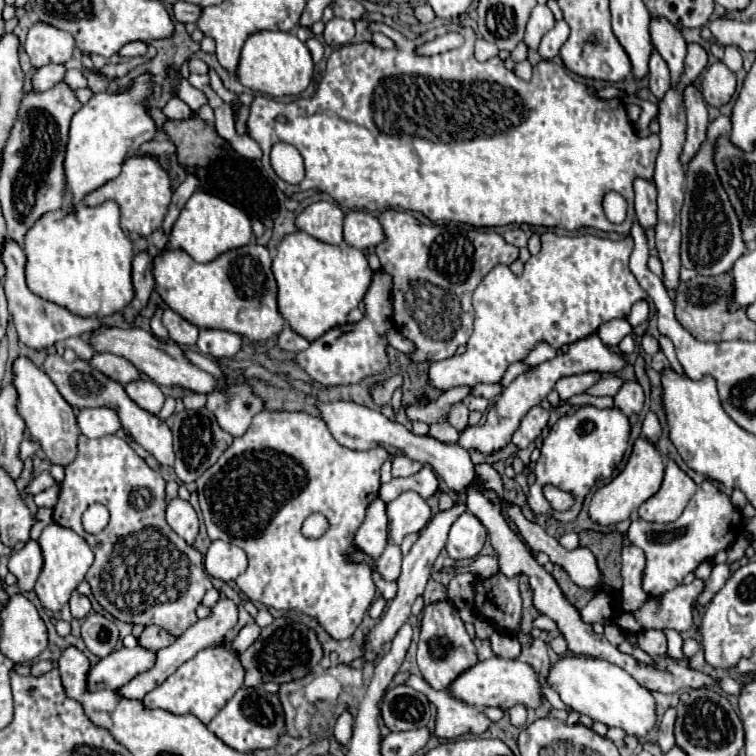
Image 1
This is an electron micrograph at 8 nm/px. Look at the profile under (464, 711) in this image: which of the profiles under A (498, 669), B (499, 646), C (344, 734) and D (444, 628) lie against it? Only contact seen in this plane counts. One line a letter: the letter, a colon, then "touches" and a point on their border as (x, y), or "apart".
A: touches (465, 701)
B: apart
C: apart
D: touches (444, 691)

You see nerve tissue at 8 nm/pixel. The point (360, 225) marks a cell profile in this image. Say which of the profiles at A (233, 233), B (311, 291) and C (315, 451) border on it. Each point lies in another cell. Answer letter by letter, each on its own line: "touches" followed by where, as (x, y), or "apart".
A: apart
B: touches (354, 247)
C: apart

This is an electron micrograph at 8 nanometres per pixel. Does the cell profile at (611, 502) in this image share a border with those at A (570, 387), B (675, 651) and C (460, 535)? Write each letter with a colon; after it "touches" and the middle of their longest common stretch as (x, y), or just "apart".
A: apart
B: apart
C: apart

